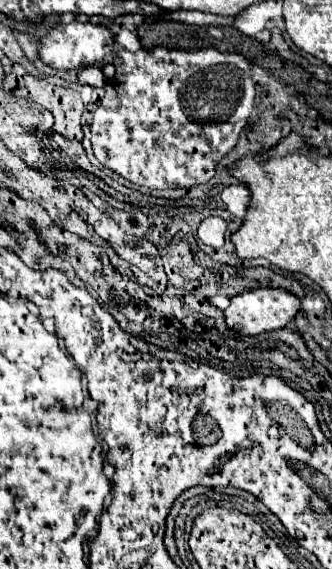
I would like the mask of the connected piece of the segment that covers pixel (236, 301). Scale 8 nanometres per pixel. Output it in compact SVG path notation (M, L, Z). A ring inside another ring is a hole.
M251 289L231 299L231 305L225 309L227 327L243 335L259 335L273 329L283 329L299 311L299 299L283 289Z

